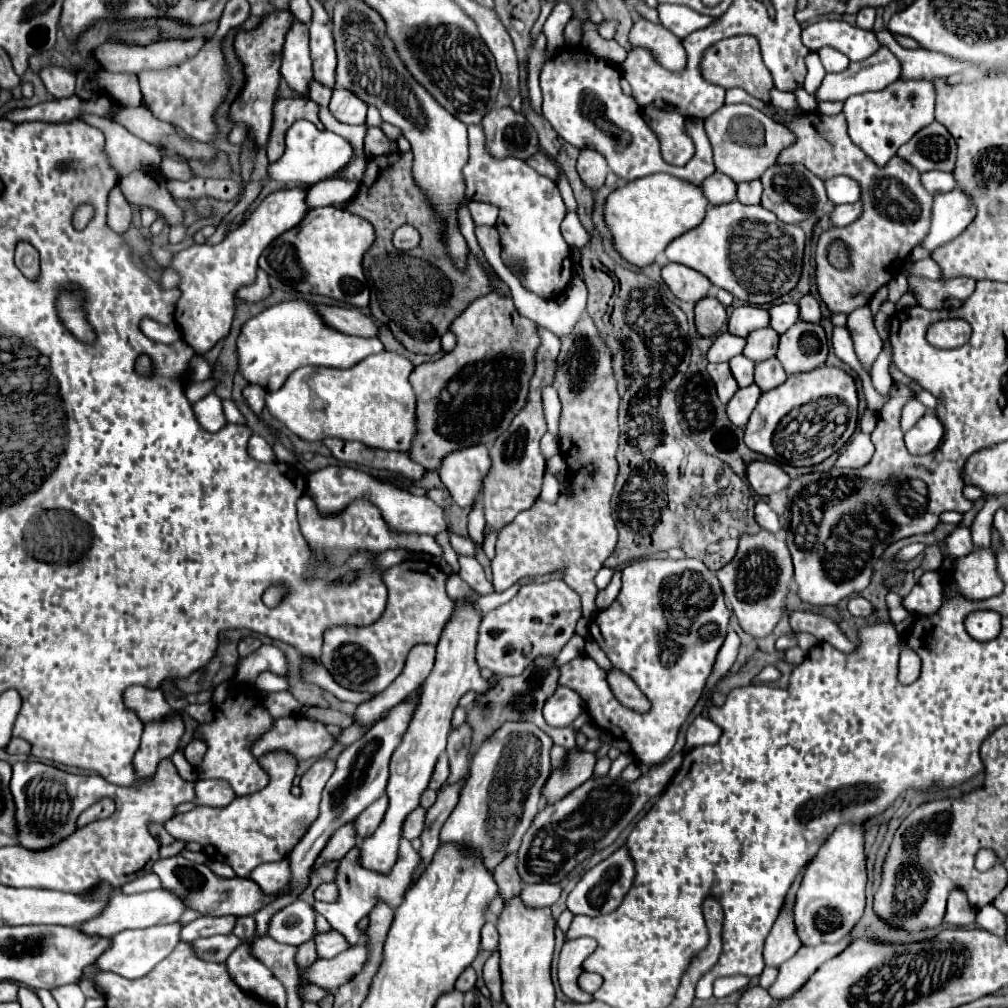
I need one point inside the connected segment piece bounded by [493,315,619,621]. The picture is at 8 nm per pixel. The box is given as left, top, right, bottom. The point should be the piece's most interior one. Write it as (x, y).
(577, 534)

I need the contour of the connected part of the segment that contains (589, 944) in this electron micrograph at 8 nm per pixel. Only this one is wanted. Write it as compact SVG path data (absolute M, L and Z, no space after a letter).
M583 937L583 939L573 939L563 945L563 951L559 955L559 983L561 991L565 997L569 997L575 1003L589 1003L593 1001L591 993L585 993L577 985L577 977L583 971L583 961L597 949L597 941Z

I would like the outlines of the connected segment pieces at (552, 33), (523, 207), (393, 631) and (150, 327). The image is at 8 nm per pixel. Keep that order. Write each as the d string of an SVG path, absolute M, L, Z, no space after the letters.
M567 1L557 3L547 18L545 25L543 25L543 33L547 37L547 53L549 53L549 57L553 55L553 51L563 49L563 29L569 23L571 17L573 17L573 7Z
M467 125L469 129L469 161L463 167L467 201L485 201L501 209L496 228L501 235L501 257L505 265L521 265L521 283L525 289L545 299L559 297L573 279L571 247L565 243L559 225L567 215L557 185L539 175L525 161L515 157L497 159L489 153L483 125Z
M405 561L389 567L383 579L389 589L389 601L377 623L369 627L333 627L325 633L323 663L327 663L327 671L339 685L353 691L385 691L403 671L411 647L419 643L437 645L455 609L455 603L445 591L449 577L433 563Z
M143 319L143 321L141 321L141 331L143 331L149 339L153 339L153 341L157 341L157 343L167 343L167 345L171 345L171 343L175 343L177 339L181 339L181 331L179 331L177 325L161 325L161 323L153 321L153 319Z

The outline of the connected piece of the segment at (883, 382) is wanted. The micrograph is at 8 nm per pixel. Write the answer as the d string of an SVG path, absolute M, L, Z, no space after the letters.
M883 349L881 355L877 357L877 361L873 365L873 371L871 371L871 381L873 381L873 387L879 395L889 393L889 387L891 387L893 379L889 375L889 351L887 349Z

